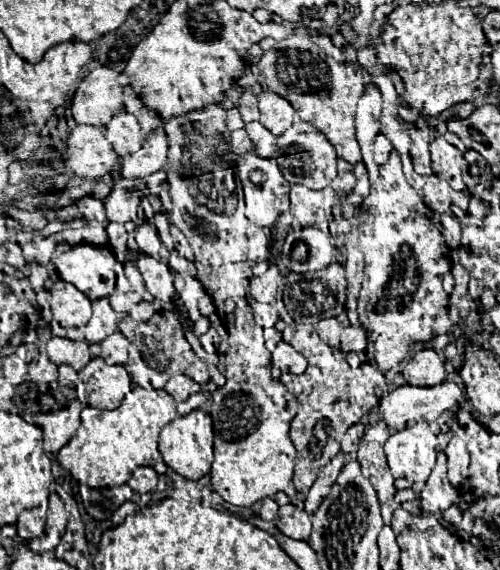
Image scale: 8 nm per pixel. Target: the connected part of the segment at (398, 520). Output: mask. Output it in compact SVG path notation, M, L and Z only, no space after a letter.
M397 508L397 510L393 512L391 528L393 528L397 534L399 534L399 532L403 532L403 530L413 528L413 514L409 514L409 512L407 512L407 510L403 510L403 508Z

